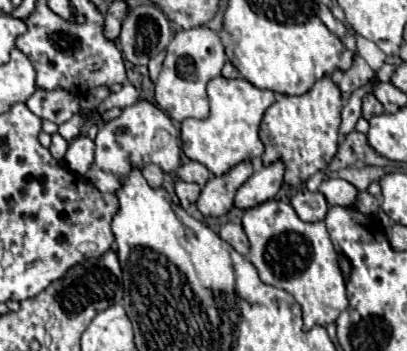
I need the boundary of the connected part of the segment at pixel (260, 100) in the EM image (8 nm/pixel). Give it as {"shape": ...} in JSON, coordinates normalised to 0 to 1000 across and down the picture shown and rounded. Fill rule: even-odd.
{"shape":[[[531,217],[506,245],[516,279],[516,330],[506,342],[452,342],[445,353],[445,422],[467,456],[501,467],[526,501],[545,501],[575,467],[595,456],[639,450],[649,433],[649,410],[634,387],[639,342],[654,308],[673,291],[668,256],[639,256],[619,245],[604,222],[560,228],[550,217]]]}

